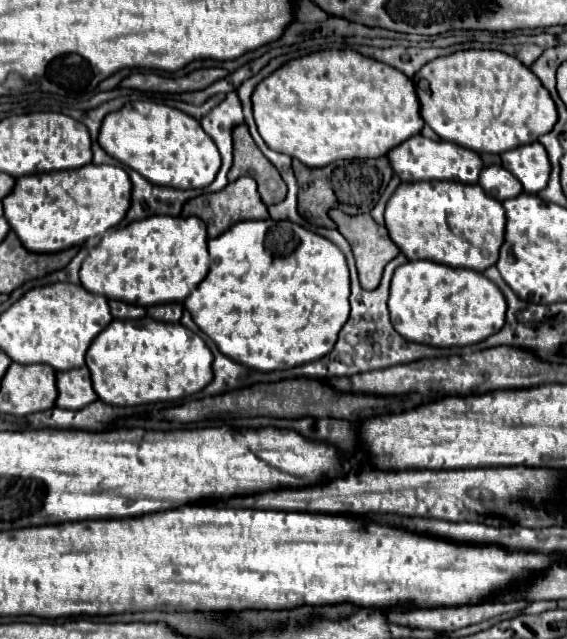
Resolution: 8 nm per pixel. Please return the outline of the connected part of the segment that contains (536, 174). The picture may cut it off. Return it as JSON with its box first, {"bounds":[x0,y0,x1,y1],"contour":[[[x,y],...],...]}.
{"bounds":[501,142,551,194],"contour":[[[533,142],[501,154],[503,168],[507,168],[521,184],[527,194],[539,194],[549,182],[551,164],[543,144]]]}

